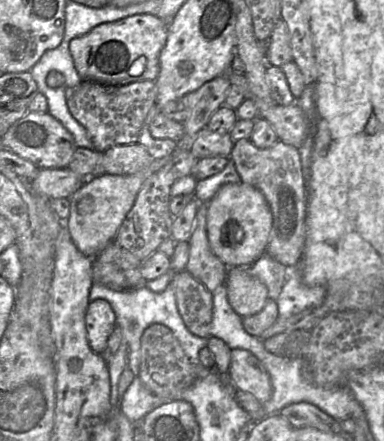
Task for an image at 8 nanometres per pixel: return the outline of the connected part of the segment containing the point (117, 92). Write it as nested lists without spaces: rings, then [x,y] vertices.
[[[82,80],[66,91],[69,112],[85,128],[92,149],[101,153],[115,146],[137,143],[155,99],[155,82],[150,80],[126,85],[106,85]]]

